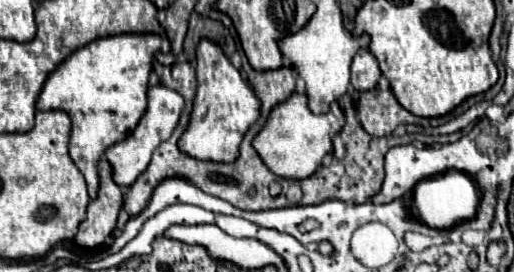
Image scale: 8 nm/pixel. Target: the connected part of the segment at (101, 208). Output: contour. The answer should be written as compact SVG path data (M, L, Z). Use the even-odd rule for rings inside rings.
M105 157L99 161L99 197L89 203L87 219L79 225L75 245L83 249L97 249L111 237L117 215L123 205L123 195L117 183L111 179L111 165Z

